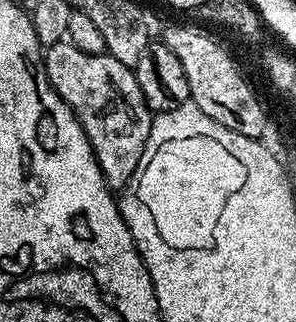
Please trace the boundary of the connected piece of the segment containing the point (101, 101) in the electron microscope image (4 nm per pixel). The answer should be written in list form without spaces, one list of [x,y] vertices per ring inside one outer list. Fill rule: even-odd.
[[[69,39],[45,46],[44,60],[52,87],[84,127],[106,184],[114,191],[125,189],[140,163],[140,155],[144,155],[152,120],[152,110],[146,105],[133,68],[107,52],[88,55]]]

